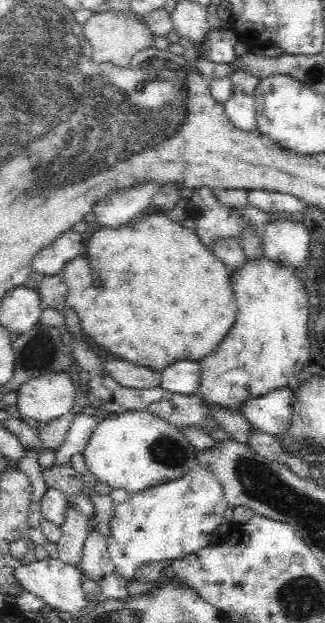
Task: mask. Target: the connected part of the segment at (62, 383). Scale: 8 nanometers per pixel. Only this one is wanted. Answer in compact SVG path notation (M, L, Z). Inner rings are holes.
M68 371L30 377L17 390L16 409L34 426L48 424L74 407L74 385Z

